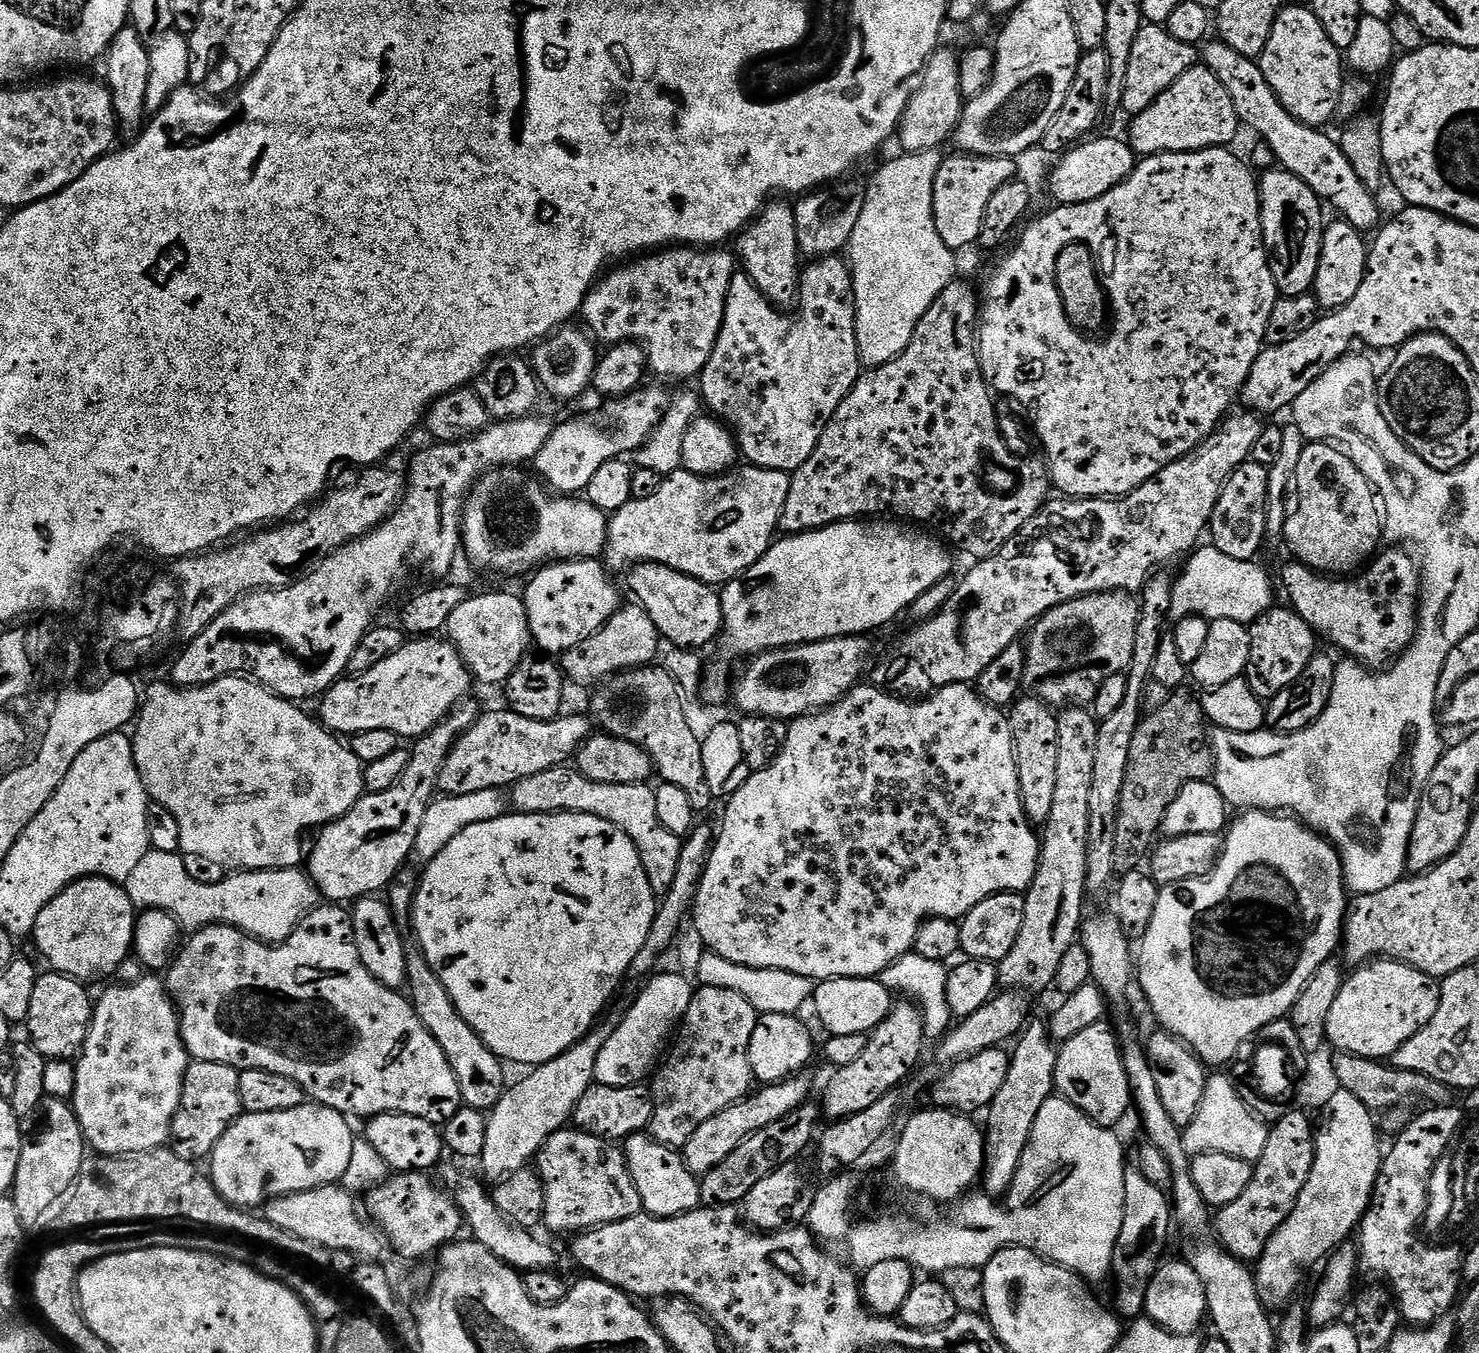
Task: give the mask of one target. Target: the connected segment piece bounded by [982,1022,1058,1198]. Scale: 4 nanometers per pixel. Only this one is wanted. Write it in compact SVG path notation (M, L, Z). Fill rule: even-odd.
M1029 1023L1021 1031L1015 1041L1016 1049L1011 1049L1010 1070L1006 1070L1006 1082L1002 1082L1002 1090L994 1098L992 1105L986 1109L988 1116L988 1128L983 1129L984 1133L984 1171L982 1173L983 1195L993 1198L1007 1197L1010 1186L1014 1182L1014 1174L1018 1174L1022 1154L1030 1142L1030 1134L1034 1130L1034 1122L1038 1118L1038 1113L1042 1111L1042 1106L1052 1095L1056 1086L1056 1054L1058 1051L1057 1041L1053 1040L1051 1032L1048 1030L1047 1023Z

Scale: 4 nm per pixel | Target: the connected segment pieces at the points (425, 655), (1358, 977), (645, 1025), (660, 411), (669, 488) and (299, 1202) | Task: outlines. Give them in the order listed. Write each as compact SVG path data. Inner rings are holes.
M412 638L390 658L378 662L374 670L337 680L319 701L318 719L329 732L344 738L366 730L390 730L401 738L419 738L469 699L472 684L474 673L451 642L444 638Z
M1377 958L1363 966L1345 979L1330 1018L1326 1018L1327 1043L1336 1047L1337 1053L1346 1056L1361 1056L1364 1060L1387 1061L1395 1052L1438 1010L1440 984L1437 977L1422 974L1410 965L1397 960Z
M662 972L653 975L639 989L640 997L633 1002L632 1009L624 1016L624 1021L621 1019L617 1023L614 1034L610 1034L606 1046L602 1046L598 1054L595 1083L606 1086L638 1084L645 1079L644 1075L647 1077L657 1067L670 1037L684 1019L694 991L691 979L688 981L686 977L679 976L676 972Z
M641 387L629 396L617 399L608 416L616 423L616 432L607 432L588 420L574 420L566 424L556 424L546 438L542 450L538 450L534 461L539 479L553 493L580 494L590 486L598 466L635 454L643 447L660 425L670 405L670 395L664 388Z
M740 466L723 476L696 476L683 470L671 472L651 498L632 499L622 506L622 510L611 513L607 567L615 570L638 564L661 564L704 584L723 586L734 577L743 576L768 551L777 535L775 532L780 528L780 515L786 506L786 494L790 494L791 481L792 477L787 472L755 466Z
M339 1183L278 1196L263 1205L262 1214L281 1230L290 1230L290 1234L298 1234L298 1238L306 1238L306 1242L314 1242L331 1252L353 1252L359 1259L372 1264L387 1261L387 1256L393 1255L392 1243L387 1234L365 1215L357 1197Z

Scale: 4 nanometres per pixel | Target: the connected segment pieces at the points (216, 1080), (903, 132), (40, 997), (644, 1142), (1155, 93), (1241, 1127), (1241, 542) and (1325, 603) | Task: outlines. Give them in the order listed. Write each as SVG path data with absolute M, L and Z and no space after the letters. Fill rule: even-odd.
M192 1060L186 1070L186 1078L182 1082L182 1098L178 1110L174 1114L171 1147L184 1160L200 1162L200 1159L211 1157L214 1146L230 1130L230 1126L244 1112L242 1094L238 1094L238 1078L241 1069L230 1064L218 1062L202 1062Z
M937 47L928 60L918 83L908 97L908 105L900 119L898 141L904 152L921 152L940 148L953 139L960 115L964 113L965 98L960 93L960 58L957 49Z
M51 970L37 975L34 982L34 994L30 997L30 1014L26 1021L26 1029L28 1028L27 1039L35 1046L40 1053L51 1060L67 1060L80 1055L86 1042L86 1034L92 1025L92 1010L94 1007L93 997L88 997L88 992L83 983L79 980L73 980L70 976L62 976L58 972Z
M641 1134L628 1137L622 1151L647 1215L681 1216L701 1207L700 1180L688 1169L683 1155L677 1149L668 1148L652 1139L651 1135Z
M1144 23L1138 30L1138 38L1134 38L1134 47L1130 49L1130 64L1126 66L1126 80L1119 107L1128 111L1129 117L1142 114L1146 106L1150 106L1159 96L1166 94L1166 90L1170 90L1170 86L1174 86L1174 82L1178 82L1178 78L1186 74L1186 70L1197 67L1197 64L1197 45L1170 38L1167 27Z
M1212 1074L1208 1077L1206 1094L1202 1094L1202 1106L1198 1106L1198 1114L1194 1114L1194 1122L1183 1129L1184 1145L1189 1157L1213 1152L1255 1162L1262 1150L1266 1150L1268 1130L1269 1125L1252 1113L1246 1102L1242 1102L1239 1087L1235 1083L1232 1085L1224 1076Z
M1248 459L1222 486L1210 525L1210 544L1229 558L1255 561L1268 535L1268 469Z
M1392 546L1387 550L1389 552L1381 551L1367 567L1347 578L1321 574L1299 562L1291 562L1284 568L1284 588L1292 599L1290 604L1294 611L1323 639L1325 636L1334 647L1341 648L1345 657L1359 660L1365 666L1384 666L1395 661L1412 645L1412 639L1416 636L1420 607L1420 565L1417 557L1403 547Z

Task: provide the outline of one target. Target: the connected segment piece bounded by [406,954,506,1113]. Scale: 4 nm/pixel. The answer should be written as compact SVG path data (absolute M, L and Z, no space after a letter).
M409 955L406 984L409 989L412 987L410 999L418 1018L422 1018L422 1026L426 1026L426 1030L430 1030L434 1042L438 1042L438 1046L442 1046L442 1054L446 1054L446 1058L458 1078L461 1101L469 1108L477 1108L479 1112L487 1113L503 1098L506 1091L505 1065L500 1057L495 1056L490 1050L490 1046L486 1046L482 1042L482 1038L476 1033L474 1026L470 1026L470 1022L466 1022L466 1018L462 1018L462 1014L458 1014L450 994L446 994L446 986L442 986L442 982L434 974L434 970L424 961L423 955Z

